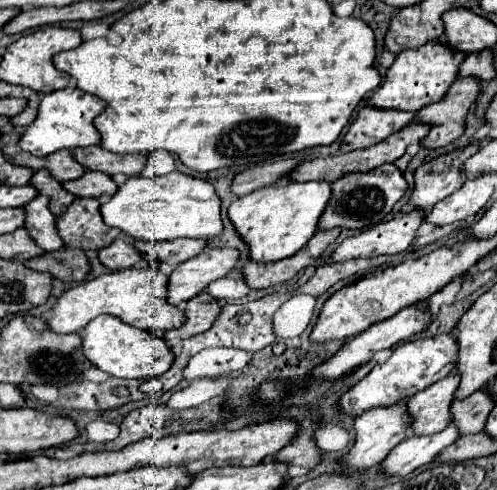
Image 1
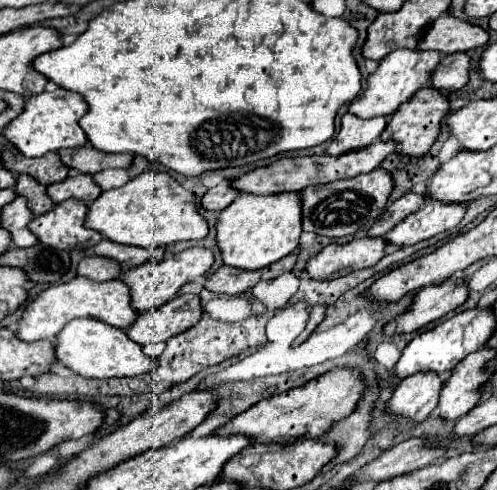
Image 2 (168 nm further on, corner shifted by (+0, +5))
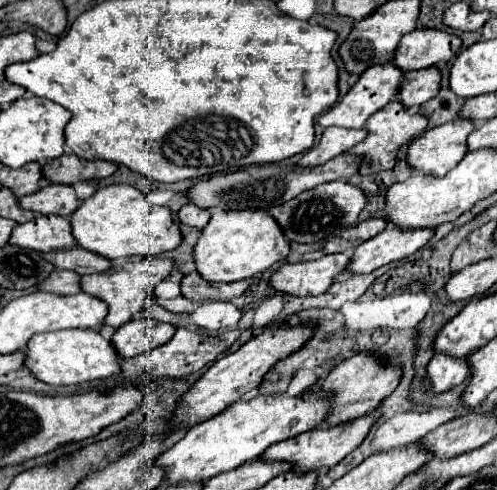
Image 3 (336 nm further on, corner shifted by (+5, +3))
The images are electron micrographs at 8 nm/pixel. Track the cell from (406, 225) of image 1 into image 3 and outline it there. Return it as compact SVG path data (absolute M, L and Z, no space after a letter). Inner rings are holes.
M332 253L308 263L282 265L280 271L270 277L270 285L276 291L290 295L320 295L330 289L336 275L346 271L348 263L348 253Z

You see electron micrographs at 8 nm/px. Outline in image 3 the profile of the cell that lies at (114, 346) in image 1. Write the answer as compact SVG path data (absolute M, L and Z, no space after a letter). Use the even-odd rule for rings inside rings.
M62 329L34 335L26 345L26 367L48 385L78 385L118 375L120 355L112 343L94 329Z

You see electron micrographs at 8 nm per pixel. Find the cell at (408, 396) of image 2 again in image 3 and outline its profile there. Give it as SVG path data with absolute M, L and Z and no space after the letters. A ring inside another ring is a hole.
M434 355L426 367L426 387L430 393L444 393L454 389L464 381L468 375L468 361L466 357L454 359L448 355Z

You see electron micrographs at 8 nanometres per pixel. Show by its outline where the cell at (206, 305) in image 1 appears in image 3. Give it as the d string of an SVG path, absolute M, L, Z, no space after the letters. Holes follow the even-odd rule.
M150 317L132 319L124 323L114 335L112 343L122 357L136 357L144 351L160 347L168 343L174 335L176 327L170 323L162 323Z

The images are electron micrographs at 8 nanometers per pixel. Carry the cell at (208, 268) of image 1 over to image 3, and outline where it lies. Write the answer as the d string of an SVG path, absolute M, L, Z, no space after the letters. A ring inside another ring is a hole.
M144 257L140 261L130 261L124 265L114 265L110 271L96 273L96 275L86 275L82 277L82 291L102 299L108 303L110 311L108 317L104 319L104 325L114 325L120 327L126 321L134 319L142 309L148 297L154 297L154 287L164 281L174 267L174 259L168 257Z

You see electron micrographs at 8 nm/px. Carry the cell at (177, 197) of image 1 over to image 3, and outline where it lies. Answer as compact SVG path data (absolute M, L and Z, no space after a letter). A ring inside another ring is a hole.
M124 183L102 187L92 197L84 199L70 215L70 223L78 245L106 259L128 255L160 255L176 249L182 243L182 233L172 219L170 207L148 203L140 189Z

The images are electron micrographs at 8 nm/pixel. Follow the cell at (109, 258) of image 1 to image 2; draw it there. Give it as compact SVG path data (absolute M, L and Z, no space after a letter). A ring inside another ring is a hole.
M83 257L77 267L77 275L87 277L91 281L117 279L119 273L121 273L119 265L111 265L111 261L103 261L103 257Z

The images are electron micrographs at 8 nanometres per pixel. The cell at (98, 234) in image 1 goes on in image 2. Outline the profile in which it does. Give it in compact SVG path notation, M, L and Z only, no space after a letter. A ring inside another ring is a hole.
M63 201L55 205L53 211L31 219L27 227L43 245L71 251L83 245L95 245L103 239L99 233L91 233L91 229L83 227L85 215L87 207L79 205L79 201Z

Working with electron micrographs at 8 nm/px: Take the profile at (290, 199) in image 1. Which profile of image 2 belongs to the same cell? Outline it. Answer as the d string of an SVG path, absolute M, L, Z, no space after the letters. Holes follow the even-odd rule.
M241 193L227 209L219 213L215 229L217 247L225 265L243 271L263 269L287 257L299 245L299 193L283 193L279 197L259 197Z

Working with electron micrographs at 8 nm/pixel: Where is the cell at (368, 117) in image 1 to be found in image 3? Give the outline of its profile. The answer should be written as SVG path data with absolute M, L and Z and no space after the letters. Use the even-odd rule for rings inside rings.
M328 127L322 133L322 139L316 149L310 149L302 159L302 167L314 167L330 161L332 157L350 151L366 137L366 129L346 129L346 127Z

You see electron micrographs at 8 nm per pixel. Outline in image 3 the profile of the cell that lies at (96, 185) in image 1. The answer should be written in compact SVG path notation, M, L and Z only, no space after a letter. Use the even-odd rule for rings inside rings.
M46 183L38 193L20 197L20 207L36 211L36 213L56 213L62 217L70 217L80 205L80 199L76 197L76 191L72 185L58 185L58 183Z

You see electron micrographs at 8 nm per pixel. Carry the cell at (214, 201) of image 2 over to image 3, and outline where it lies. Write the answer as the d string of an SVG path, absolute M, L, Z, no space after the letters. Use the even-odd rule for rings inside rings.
M188 203L180 209L178 213L180 221L186 223L186 225L192 225L192 227L198 227L198 229L204 229L208 219L210 219L210 211L202 211L198 207L194 207L194 203Z

